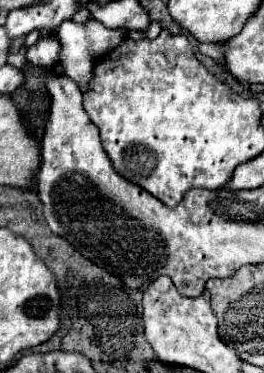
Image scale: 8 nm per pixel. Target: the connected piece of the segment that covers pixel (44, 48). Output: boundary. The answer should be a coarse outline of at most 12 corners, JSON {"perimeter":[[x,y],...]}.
{"perimeter":[[42,36],[28,52],[32,66],[58,64],[58,40]]}

